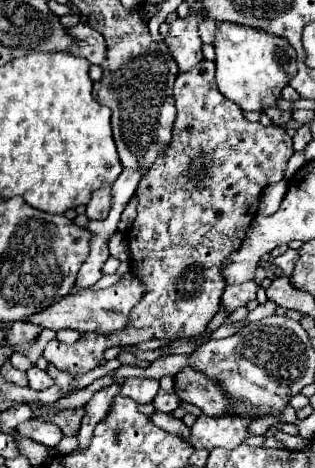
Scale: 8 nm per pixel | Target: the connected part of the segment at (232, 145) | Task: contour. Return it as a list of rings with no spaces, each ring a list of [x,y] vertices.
[[[202,59],[198,67],[192,67],[188,73],[180,73],[174,83],[174,101],[178,115],[172,129],[172,145],[168,147],[168,153],[152,165],[144,181],[140,181],[136,191],[138,217],[126,235],[132,255],[130,271],[142,281],[146,293],[132,309],[130,323],[124,331],[84,333],[72,345],[52,339],[44,349],[44,359],[60,371],[68,371],[72,375],[88,373],[102,361],[108,347],[136,345],[154,337],[176,339],[204,333],[206,325],[220,309],[220,297],[226,287],[226,279],[222,277],[224,261],[240,249],[248,227],[256,217],[262,189],[284,177],[286,163],[294,153],[292,137],[284,127],[264,127],[262,123],[248,121],[240,107],[218,91],[214,81],[214,61]]]

